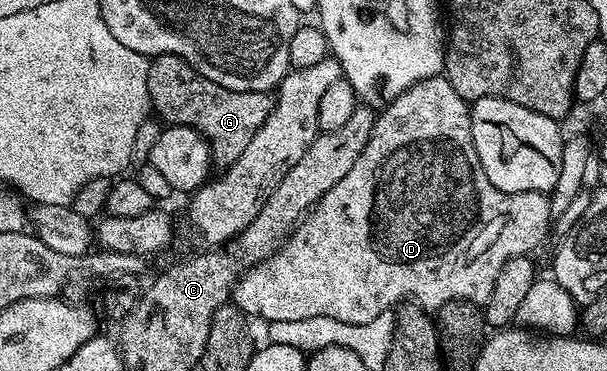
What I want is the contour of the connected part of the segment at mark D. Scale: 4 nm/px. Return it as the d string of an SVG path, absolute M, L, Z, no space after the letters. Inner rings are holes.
M441 75L418 82L398 97L387 102L384 110L379 110L376 122L372 128L370 139L358 155L358 163L350 167L350 171L305 216L304 220L292 230L288 240L274 255L270 255L262 263L252 266L236 283L232 291L231 300L236 308L242 310L249 318L261 317L264 323L274 320L309 319L315 316L326 316L331 319L342 320L344 324L369 324L378 316L389 312L401 303L419 305L425 311L441 309L451 301L469 301L475 305L484 306L486 299L490 299L490 290L494 287L494 279L498 279L498 271L509 259L529 256L544 241L548 229L553 228L554 220L550 217L549 194L538 191L522 191L521 193L507 193L498 191L486 179L486 171L482 171L482 163L478 159L478 151L474 151L474 135L472 134L472 111L469 102L454 91L447 77Z

